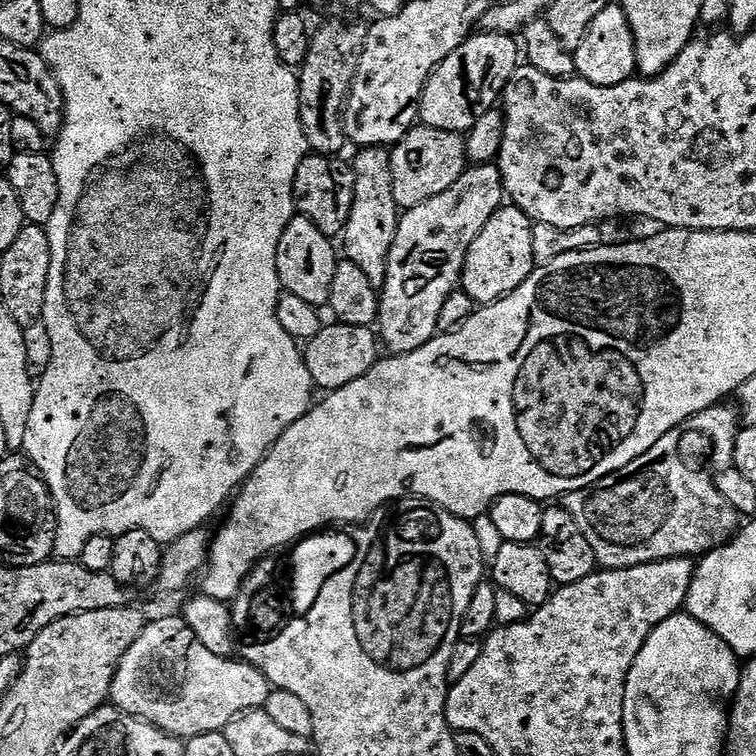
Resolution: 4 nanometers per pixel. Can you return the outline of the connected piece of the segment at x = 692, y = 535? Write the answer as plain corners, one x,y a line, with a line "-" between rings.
724,407
691,416
622,470
562,497
562,506
578,522
601,569
642,566
675,556
700,558
736,535
738,513
722,498
712,468
712,463
732,464
738,412

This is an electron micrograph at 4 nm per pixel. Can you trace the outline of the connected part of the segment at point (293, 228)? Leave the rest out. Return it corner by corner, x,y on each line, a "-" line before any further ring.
299,214
293,215
282,234
282,242
278,242
276,265
281,289
310,302
317,310
323,309
330,298
330,285
334,283
338,263
338,248
332,244
335,243
314,222

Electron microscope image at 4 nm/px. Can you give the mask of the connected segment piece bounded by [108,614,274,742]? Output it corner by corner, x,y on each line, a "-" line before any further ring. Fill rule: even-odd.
176,614
145,623
134,646
122,654
108,695
111,707
187,742
194,736
223,732
238,714
263,708
272,691
268,679
254,665
206,650
194,638
194,630
186,626
183,615

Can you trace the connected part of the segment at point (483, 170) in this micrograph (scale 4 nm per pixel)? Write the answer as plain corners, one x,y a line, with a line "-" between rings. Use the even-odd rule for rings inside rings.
490,163
469,167
458,178
458,182
450,186
450,190
442,190
442,194
407,209
401,215
400,225
394,234
394,246
390,246
384,286
379,289
378,336
389,353
418,350
418,346
430,342
437,335
436,327
442,302
446,302
446,298
450,298
450,294
457,291
464,274
464,259
474,238
478,238
482,226
490,222
492,215
501,208
505,200
506,193
504,183
500,181
499,167

